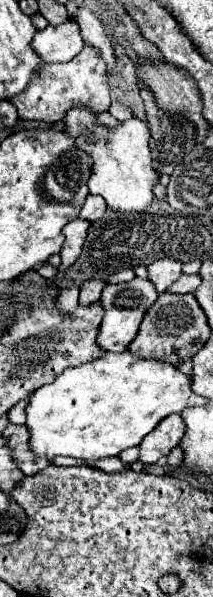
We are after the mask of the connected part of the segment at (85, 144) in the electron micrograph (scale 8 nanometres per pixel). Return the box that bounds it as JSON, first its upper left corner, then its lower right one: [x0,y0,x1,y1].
[63,105,159,213]

